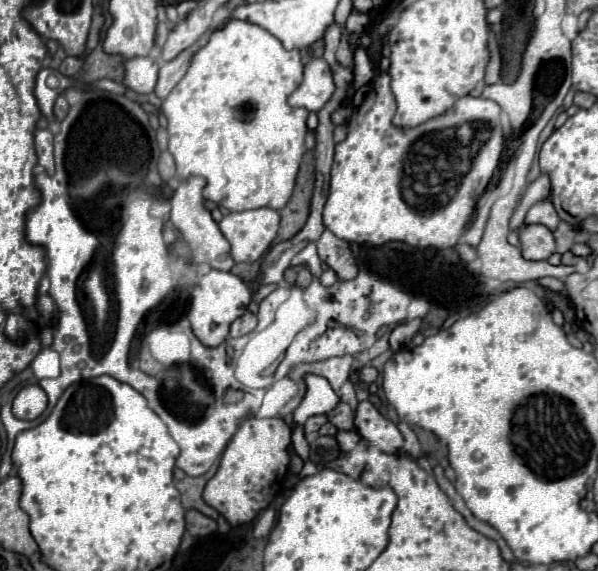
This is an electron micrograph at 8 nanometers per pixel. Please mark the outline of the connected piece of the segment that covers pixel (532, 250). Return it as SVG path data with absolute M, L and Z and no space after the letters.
M527 225L521 233L521 253L525 259L547 259L555 251L555 239L545 225Z

